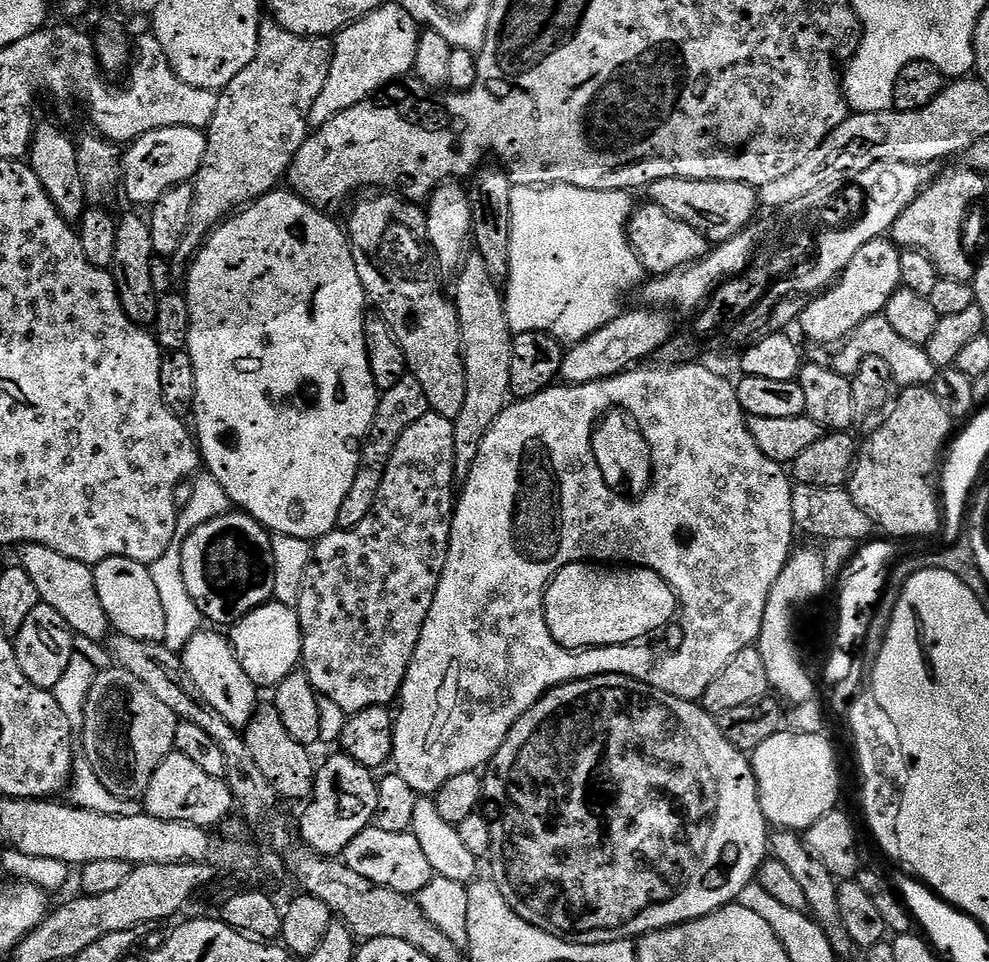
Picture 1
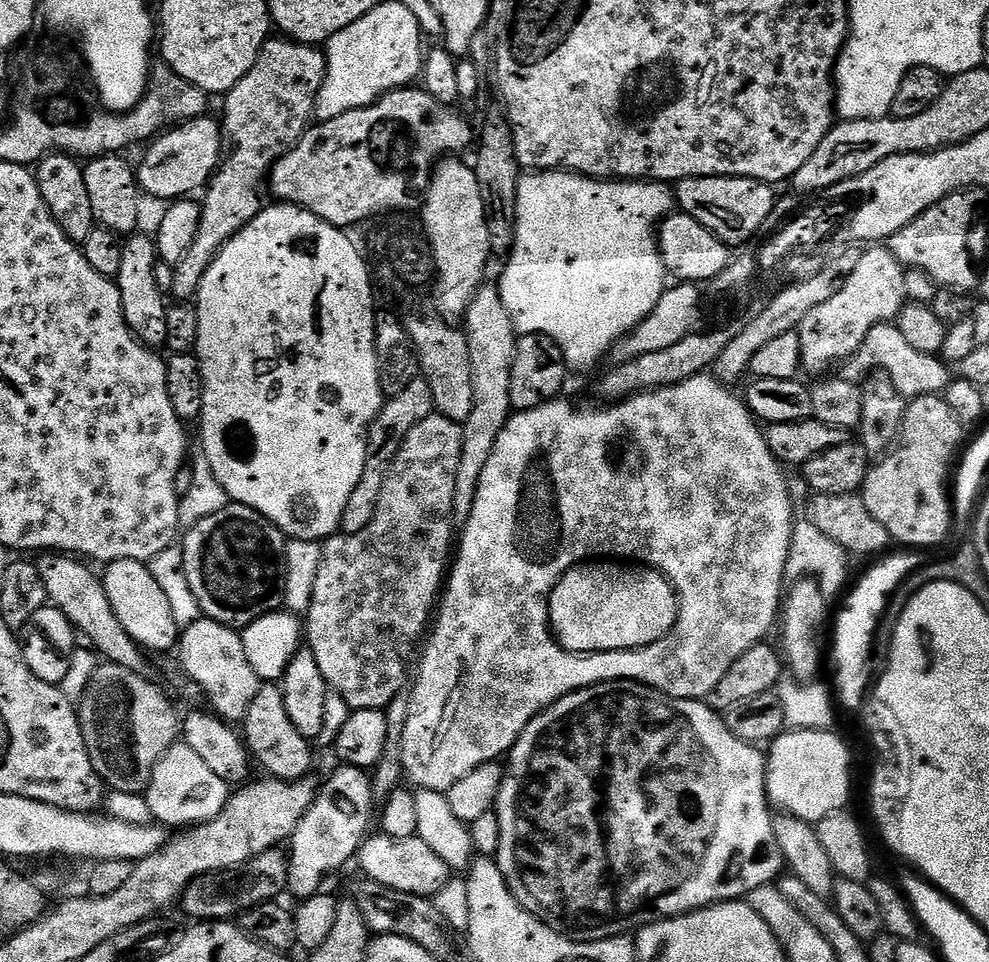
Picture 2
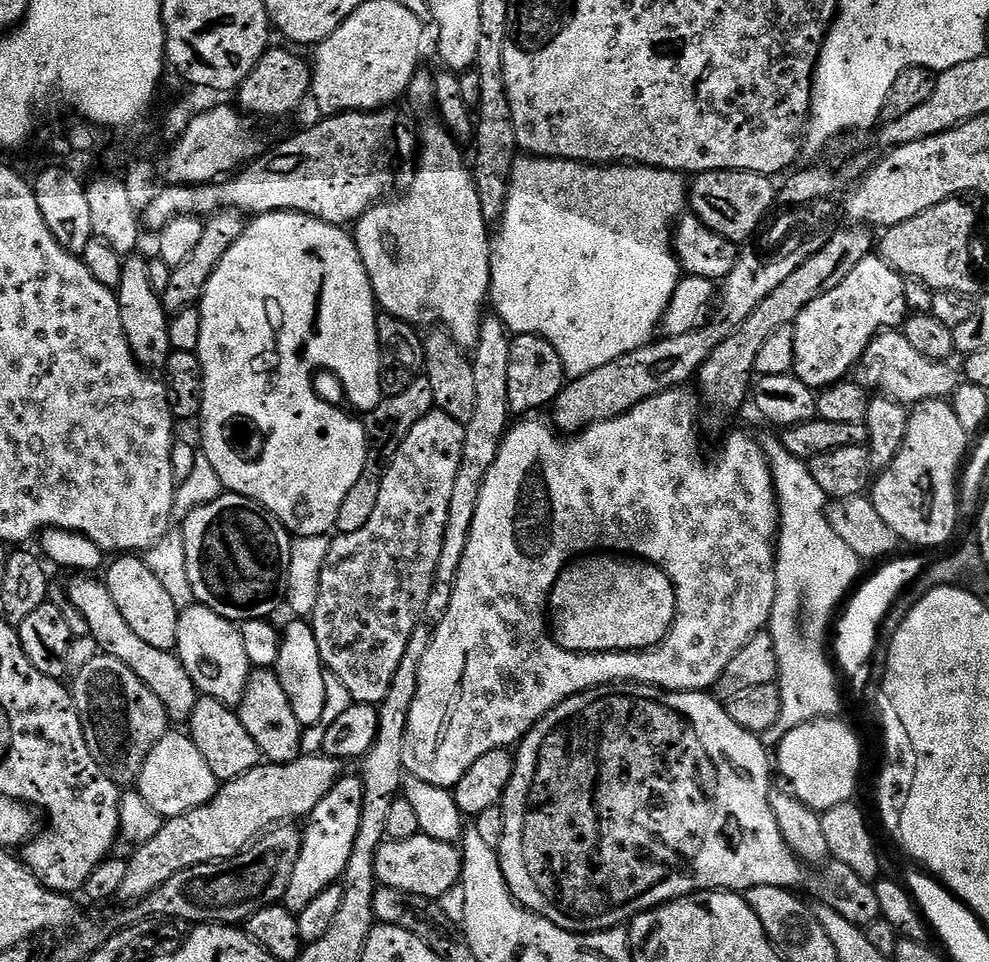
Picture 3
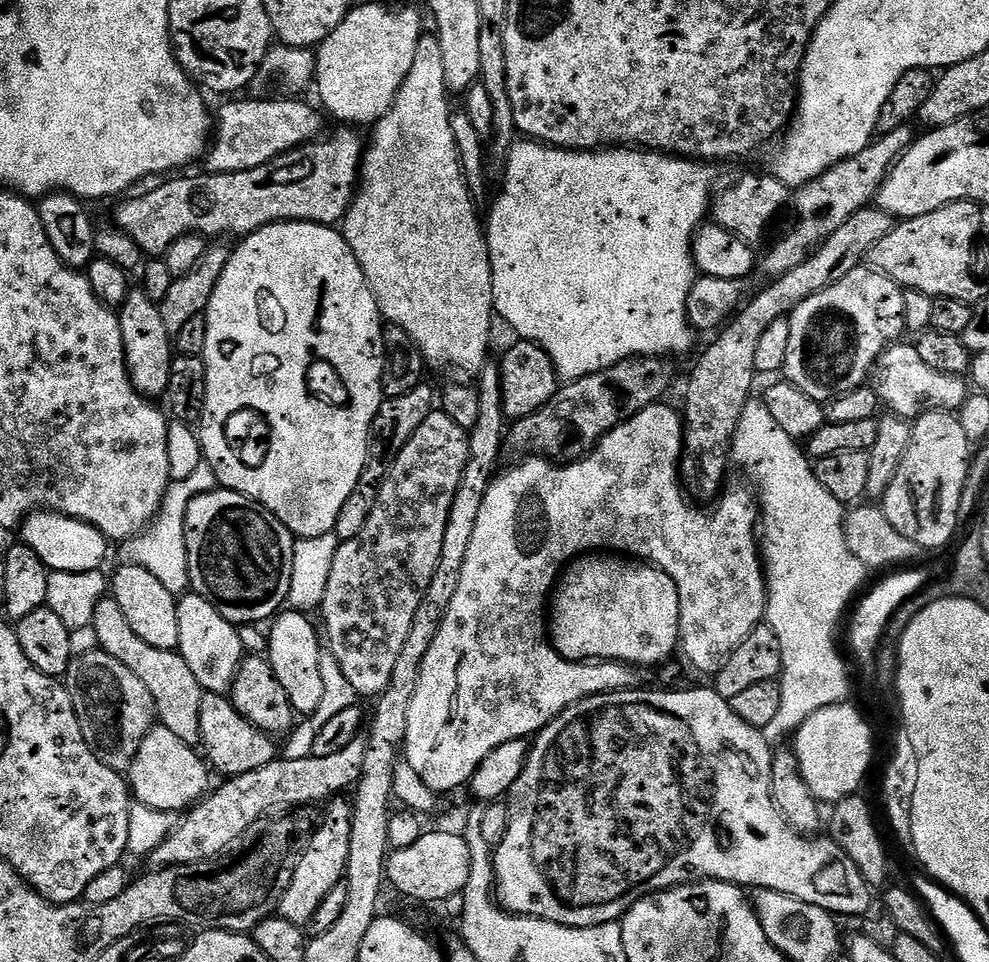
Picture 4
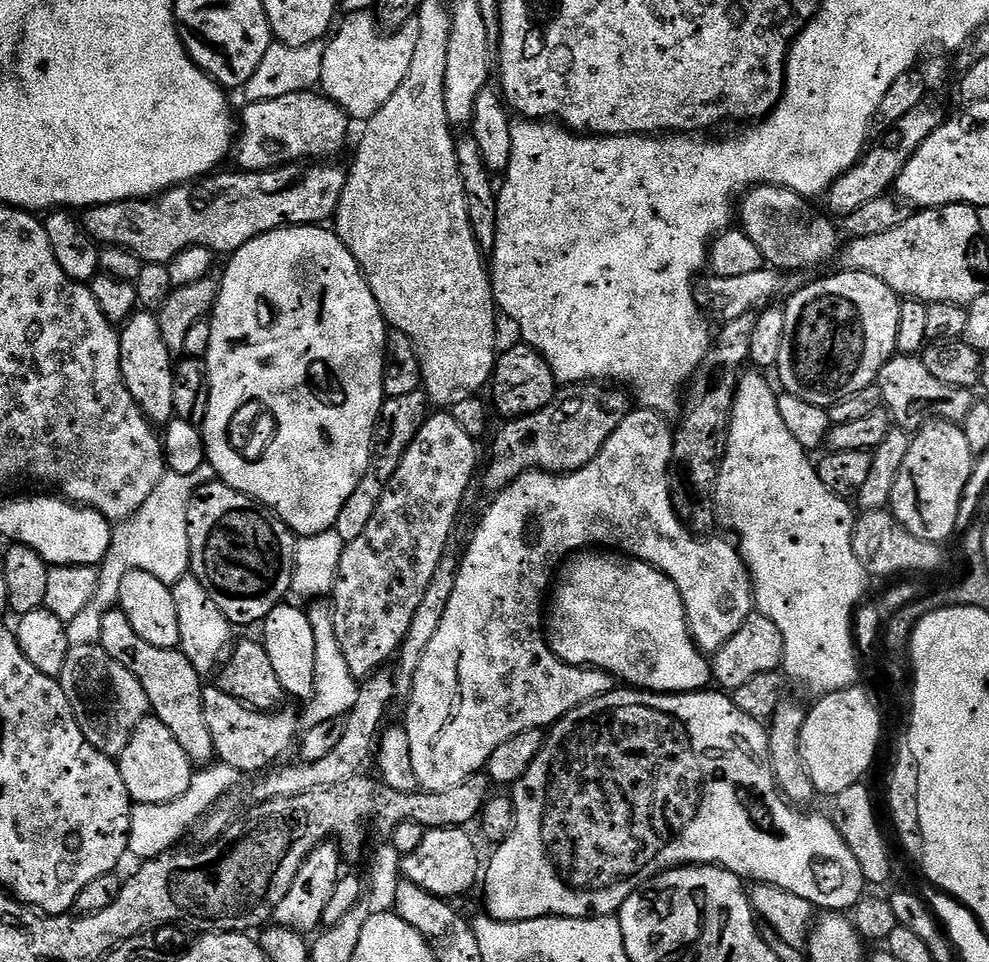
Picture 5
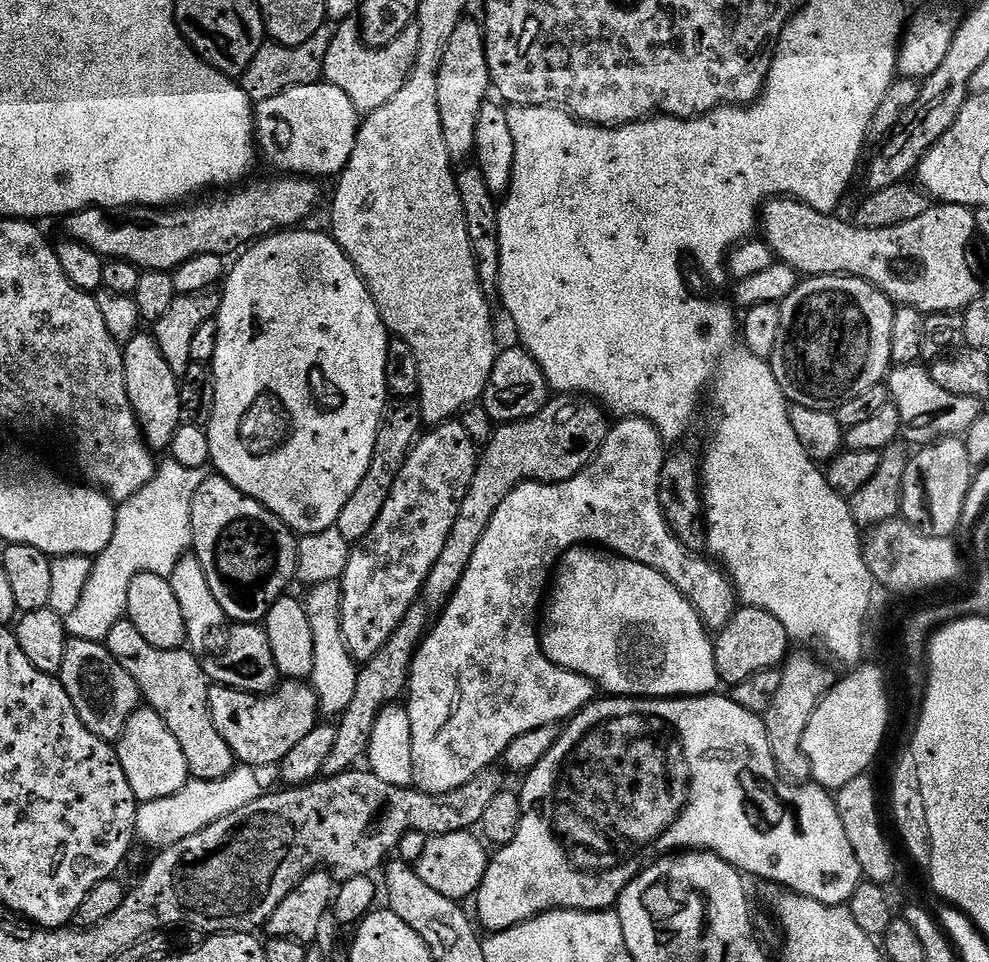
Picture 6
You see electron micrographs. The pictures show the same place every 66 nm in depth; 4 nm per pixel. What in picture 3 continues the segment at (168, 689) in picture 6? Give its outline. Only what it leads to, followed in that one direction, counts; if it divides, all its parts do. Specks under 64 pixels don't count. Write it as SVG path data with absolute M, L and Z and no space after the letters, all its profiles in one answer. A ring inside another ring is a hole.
M80 574L72 579L76 580L70 581L68 588L66 587L67 603L76 607L83 618L86 618L89 634L94 638L94 642L98 642L101 653L110 658L118 658L122 666L130 666L130 670L134 670L134 674L138 674L138 678L142 678L142 682L146 682L146 686L150 686L150 690L158 694L158 702L166 706L169 721L187 722L194 714L198 689L180 657L175 651L167 652L158 650L158 646L150 646L150 642L138 638L138 634L130 630L126 618L122 618L122 613L118 611L114 598L110 598L107 583L100 581L99 584L98 581L92 580L96 578L88 574Z

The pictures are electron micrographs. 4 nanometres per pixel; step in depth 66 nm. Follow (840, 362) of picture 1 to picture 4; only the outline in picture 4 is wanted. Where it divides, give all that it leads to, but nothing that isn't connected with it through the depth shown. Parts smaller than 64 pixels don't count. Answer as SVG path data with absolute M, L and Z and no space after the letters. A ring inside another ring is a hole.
M897 342L883 352L870 373L870 387L880 395L883 407L893 416L909 422L927 412L959 413L970 395L970 384L964 376L930 370L911 343Z

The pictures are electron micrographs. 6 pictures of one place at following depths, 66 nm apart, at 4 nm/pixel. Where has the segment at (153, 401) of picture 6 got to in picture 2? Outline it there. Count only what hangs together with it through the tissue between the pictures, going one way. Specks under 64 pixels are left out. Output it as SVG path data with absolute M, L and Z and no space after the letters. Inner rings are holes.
M133 234L123 241L122 267L119 268L114 279L122 294L122 314L126 318L126 326L130 326L130 330L143 344L164 346L166 345L166 314L170 304L154 278L154 266L158 262L156 241L151 235L140 235Z

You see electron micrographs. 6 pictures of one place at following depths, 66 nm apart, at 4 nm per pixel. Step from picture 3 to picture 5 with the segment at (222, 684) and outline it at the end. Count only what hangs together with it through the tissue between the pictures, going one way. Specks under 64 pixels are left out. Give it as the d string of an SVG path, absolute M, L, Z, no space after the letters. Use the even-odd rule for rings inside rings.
M182 576L180 581L171 585L171 590L174 594L174 607L178 610L179 651L183 652L186 658L190 658L190 666L198 670L201 678L208 678L232 653L234 625L226 618L226 614L222 614L222 610L218 610L216 603L210 599L210 594L206 594L206 586L202 586L196 576Z

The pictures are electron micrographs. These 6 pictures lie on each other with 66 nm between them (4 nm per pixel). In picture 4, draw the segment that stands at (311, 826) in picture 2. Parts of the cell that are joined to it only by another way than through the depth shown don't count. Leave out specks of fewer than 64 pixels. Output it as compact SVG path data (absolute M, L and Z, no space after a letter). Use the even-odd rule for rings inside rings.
M333 798L327 801L324 821L315 825L314 831L298 866L294 870L294 878L290 878L290 886L286 894L282 894L278 905L278 914L286 918L286 922L294 922L301 926L311 925L315 911L325 900L326 894L334 890L344 879L344 871L350 858L350 830L352 829L352 806L344 798Z

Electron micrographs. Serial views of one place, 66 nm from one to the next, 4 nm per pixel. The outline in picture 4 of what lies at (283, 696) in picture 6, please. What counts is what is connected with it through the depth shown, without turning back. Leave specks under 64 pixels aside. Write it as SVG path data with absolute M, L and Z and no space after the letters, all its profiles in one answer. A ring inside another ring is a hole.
M205 692L200 711L200 744L207 763L221 772L221 777L231 778L259 770L277 759L278 744L268 733L258 730L233 706L227 695Z

